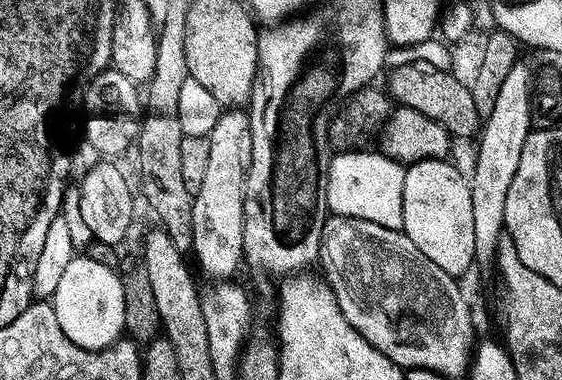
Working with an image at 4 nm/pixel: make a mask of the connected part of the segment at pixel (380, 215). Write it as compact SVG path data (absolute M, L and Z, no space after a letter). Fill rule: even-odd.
M361 150L338 152L332 156L327 171L326 197L332 214L383 225L391 230L402 230L404 221L404 173L406 168L382 152Z

